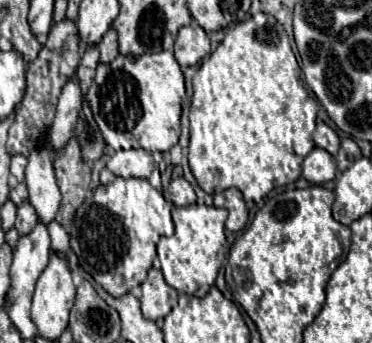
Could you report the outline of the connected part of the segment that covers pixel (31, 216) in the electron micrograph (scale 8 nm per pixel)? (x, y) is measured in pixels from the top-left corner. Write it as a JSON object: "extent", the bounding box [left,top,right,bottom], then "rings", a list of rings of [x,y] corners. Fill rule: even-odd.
{"extent":[16,203,38,237],"rings":[[[24,203],[24,205],[20,205],[18,207],[18,217],[16,217],[16,231],[18,231],[18,235],[22,237],[22,235],[28,235],[34,227],[36,227],[36,223],[38,223],[38,217],[36,217],[36,211],[32,209],[32,205],[30,203]]]}

